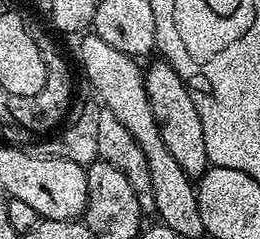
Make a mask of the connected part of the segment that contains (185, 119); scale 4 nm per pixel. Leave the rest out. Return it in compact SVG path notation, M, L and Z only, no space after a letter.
M167 62L159 63L146 68L144 85L154 110L154 118L160 127L162 142L166 142L170 154L174 154L174 162L182 166L189 178L199 178L208 171L210 165L206 154L206 138L202 134L202 118L198 118L198 106L194 106L188 87L180 75Z

